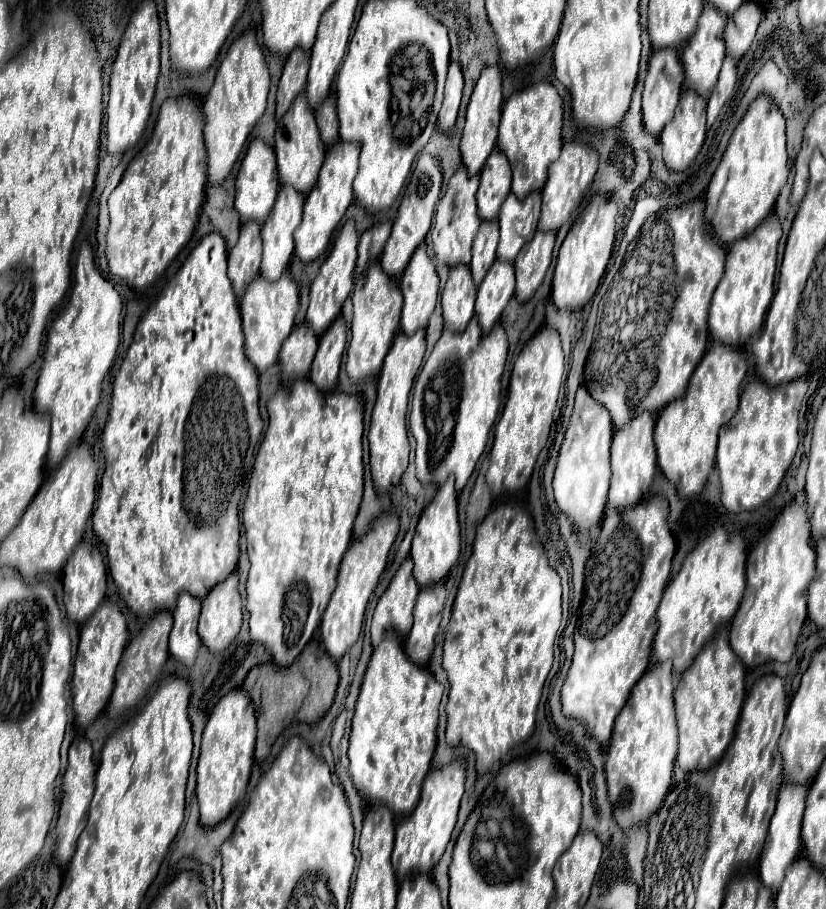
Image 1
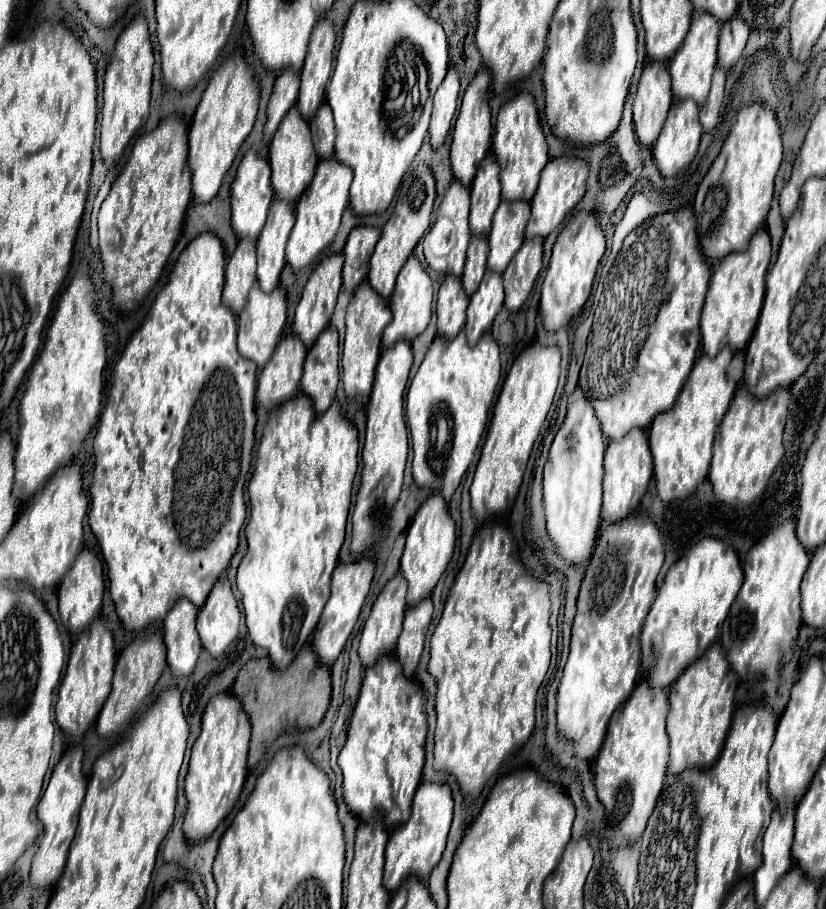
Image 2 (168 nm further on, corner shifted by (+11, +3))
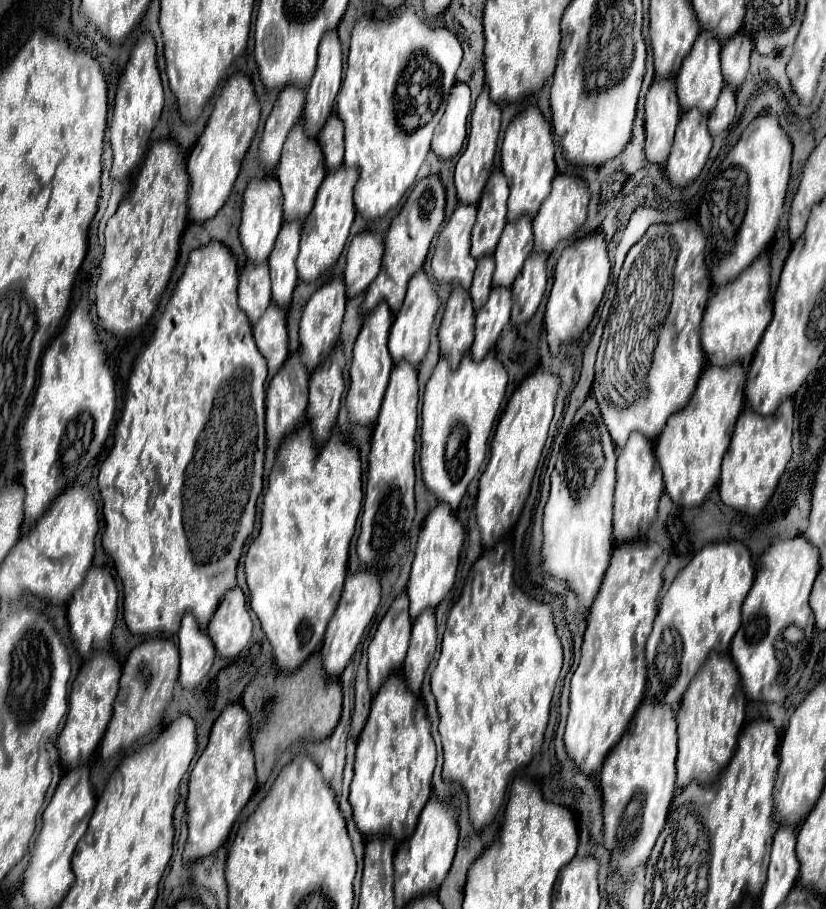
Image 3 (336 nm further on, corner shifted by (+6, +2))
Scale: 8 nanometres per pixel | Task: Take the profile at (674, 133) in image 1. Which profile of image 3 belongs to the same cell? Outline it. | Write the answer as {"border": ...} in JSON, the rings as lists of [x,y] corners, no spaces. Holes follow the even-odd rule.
{"border":[[[693,109],[681,115],[675,131],[675,141],[671,155],[665,163],[665,173],[669,183],[677,189],[693,183],[703,171],[713,139],[707,129],[707,115]]]}

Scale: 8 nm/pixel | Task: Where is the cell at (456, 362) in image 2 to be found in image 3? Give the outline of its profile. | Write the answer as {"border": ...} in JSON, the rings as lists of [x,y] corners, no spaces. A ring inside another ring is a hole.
{"border":[[[491,351],[481,363],[475,363],[471,355],[465,355],[461,359],[461,365],[453,371],[449,369],[449,363],[445,357],[439,359],[423,395],[423,411],[421,411],[421,469],[423,469],[423,481],[425,487],[443,503],[447,503],[453,511],[457,511],[467,485],[477,475],[485,455],[487,455],[487,443],[491,437],[491,429],[495,423],[495,417],[499,413],[501,401],[505,397],[507,389],[507,371]],[[455,427],[461,427],[465,431],[465,449],[467,449],[467,463],[465,473],[453,481],[447,469],[445,459],[445,445]]]}

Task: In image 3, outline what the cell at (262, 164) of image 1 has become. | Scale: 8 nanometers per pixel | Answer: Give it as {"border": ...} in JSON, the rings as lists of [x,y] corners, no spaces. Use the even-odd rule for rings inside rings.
{"border":[[[273,177],[253,179],[243,195],[243,219],[241,219],[241,227],[239,227],[241,243],[243,243],[249,263],[259,265],[269,259],[269,253],[273,251],[281,225],[283,225],[283,193],[281,193],[277,179],[273,179]]]}

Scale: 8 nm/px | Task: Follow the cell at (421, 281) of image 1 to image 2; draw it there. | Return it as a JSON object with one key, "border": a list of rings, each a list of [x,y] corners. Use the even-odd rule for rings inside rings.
{"border":[[[414,254],[406,260],[404,268],[398,274],[396,288],[394,288],[392,298],[390,298],[390,308],[392,308],[394,318],[384,330],[384,338],[382,338],[384,348],[392,346],[400,338],[412,342],[418,334],[422,334],[426,330],[426,326],[430,322],[430,316],[432,316],[432,280],[426,274],[426,270],[420,266],[420,262]]]}

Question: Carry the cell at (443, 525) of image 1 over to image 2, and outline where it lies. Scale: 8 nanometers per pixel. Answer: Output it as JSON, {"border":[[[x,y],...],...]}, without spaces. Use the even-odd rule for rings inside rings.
{"border":[[[432,494],[418,508],[416,516],[412,518],[412,524],[410,524],[408,534],[406,534],[404,554],[400,560],[402,574],[408,580],[408,596],[406,596],[408,606],[414,606],[416,602],[420,602],[420,598],[430,596],[430,592],[434,590],[436,582],[440,580],[440,576],[444,574],[444,570],[452,558],[454,544],[456,544],[456,524],[448,514],[446,502],[442,500],[442,496]]]}

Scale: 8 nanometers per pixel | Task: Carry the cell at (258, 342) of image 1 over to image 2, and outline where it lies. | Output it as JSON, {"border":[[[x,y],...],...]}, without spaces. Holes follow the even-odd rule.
{"border":[[[254,284],[248,294],[248,302],[244,310],[238,314],[238,352],[240,356],[256,362],[258,370],[262,370],[268,358],[272,356],[276,342],[282,336],[284,324],[286,324],[286,290],[282,286],[276,286],[270,294],[264,294],[260,286]]]}

